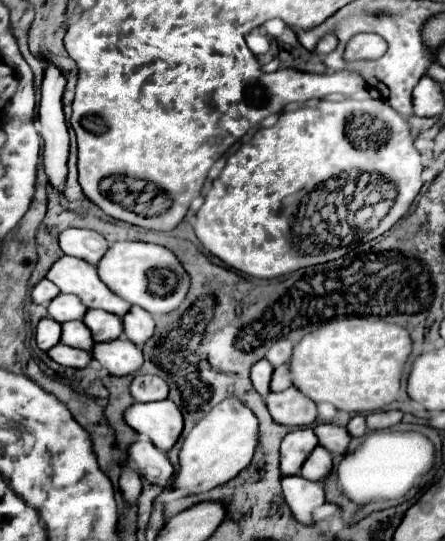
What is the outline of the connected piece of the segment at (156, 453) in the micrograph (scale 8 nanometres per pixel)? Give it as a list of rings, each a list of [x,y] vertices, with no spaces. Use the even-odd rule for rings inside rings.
[[[139,439],[127,449],[127,463],[147,481],[155,485],[165,485],[173,477],[173,465],[159,447],[155,447],[149,439]]]

